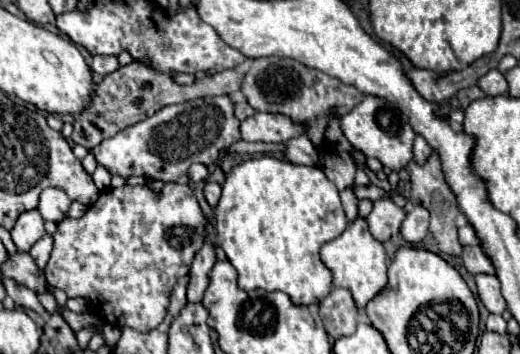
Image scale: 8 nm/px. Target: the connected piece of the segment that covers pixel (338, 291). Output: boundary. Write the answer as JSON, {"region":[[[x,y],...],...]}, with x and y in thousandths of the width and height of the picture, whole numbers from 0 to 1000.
{"region":[[[642,814],[619,853],[615,853],[615,898],[635,955],[669,949],[685,932],[688,876],[677,853],[677,836],[662,814]]]}

